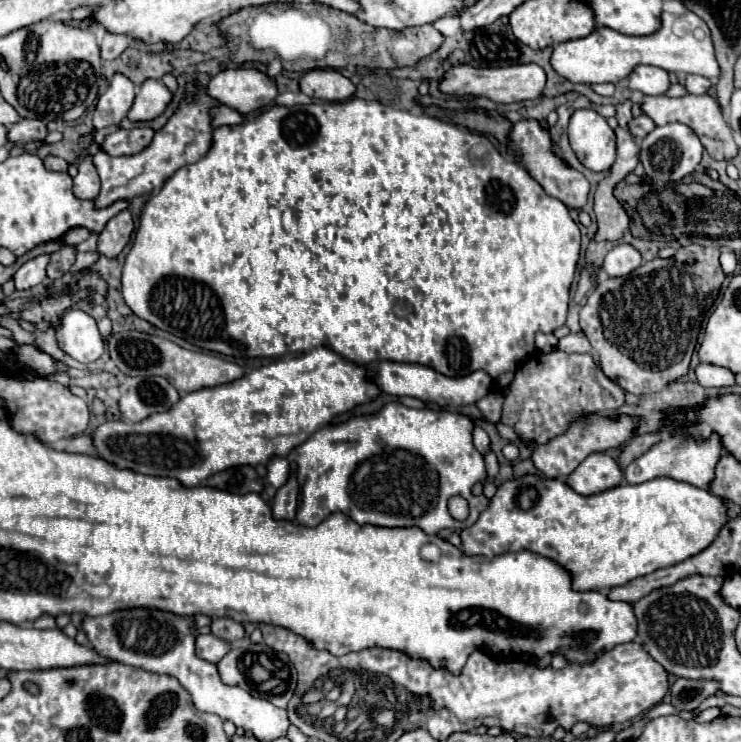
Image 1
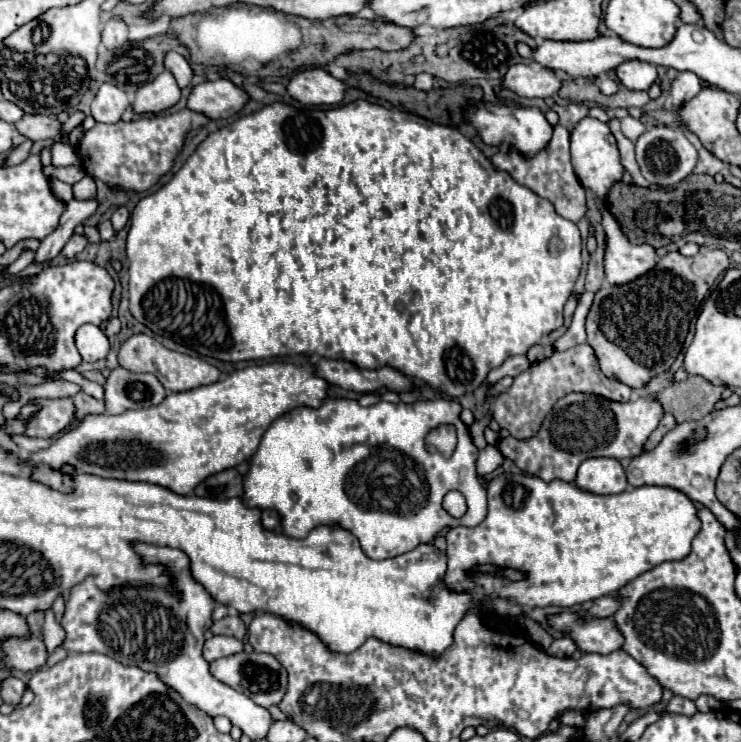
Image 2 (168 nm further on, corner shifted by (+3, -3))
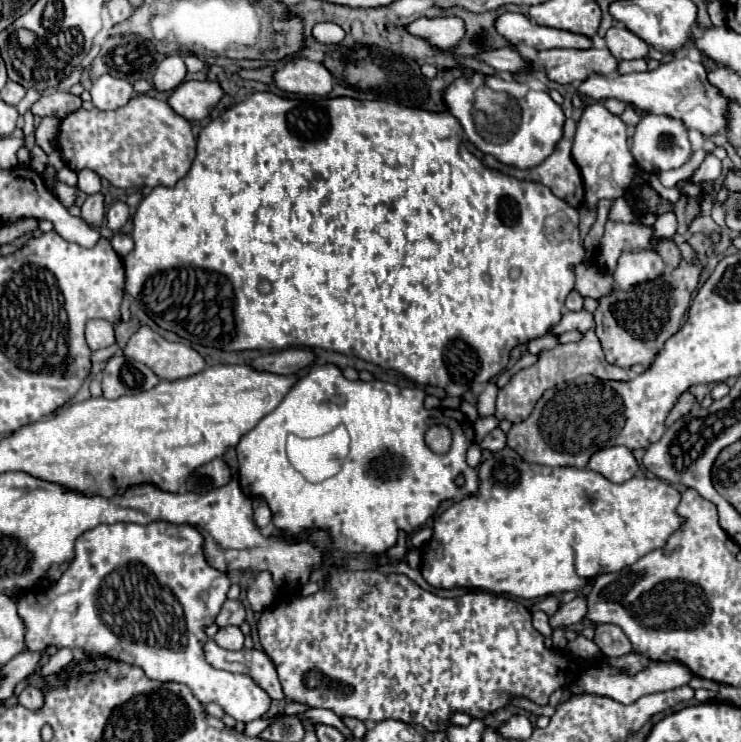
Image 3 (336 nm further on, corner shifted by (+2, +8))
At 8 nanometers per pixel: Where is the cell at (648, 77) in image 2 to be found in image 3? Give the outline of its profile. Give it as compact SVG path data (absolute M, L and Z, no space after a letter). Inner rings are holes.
M613 27L605 35L607 47L615 59L647 59L649 45L625 27Z

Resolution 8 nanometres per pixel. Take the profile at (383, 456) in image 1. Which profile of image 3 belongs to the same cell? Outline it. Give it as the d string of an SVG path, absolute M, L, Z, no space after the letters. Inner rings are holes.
M313 365L311 371L301 377L293 389L285 395L275 411L265 415L255 429L245 433L239 441L237 459L239 459L239 483L247 497L263 497L269 501L273 513L273 523L287 533L301 533L303 529L315 527L325 529L333 539L333 549L359 555L383 553L397 543L397 533L405 531L411 535L417 531L429 517L433 517L443 501L463 501L477 493L479 477L477 469L469 467L465 461L467 449L475 441L471 421L459 409L425 409L425 391L421 387L397 387L383 381L349 381L335 365ZM443 423L453 431L453 445L447 455L435 455L425 445L423 437L431 425ZM337 425L345 425L351 437L349 455L343 461L341 471L335 477L329 477L321 483L309 483L291 463L287 461L285 441L289 433L299 437L323 435ZM463 473L465 485L457 487L455 477Z

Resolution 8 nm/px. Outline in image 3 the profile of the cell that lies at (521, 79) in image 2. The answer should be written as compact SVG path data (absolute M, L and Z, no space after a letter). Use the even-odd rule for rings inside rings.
M549 49L539 51L535 61L547 75L547 79L561 85L573 81L585 81L591 75L613 75L617 71L617 59L609 49Z

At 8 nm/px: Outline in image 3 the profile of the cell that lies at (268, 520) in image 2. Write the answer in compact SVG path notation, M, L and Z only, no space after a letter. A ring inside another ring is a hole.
M255 497L255 499L253 499L253 509L255 509L255 515L253 515L255 525L261 527L261 529L263 529L265 525L269 525L269 521L271 521L271 509L269 509L267 501L261 499L261 497Z

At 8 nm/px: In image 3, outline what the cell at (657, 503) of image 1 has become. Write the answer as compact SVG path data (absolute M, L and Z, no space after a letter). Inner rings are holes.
M487 459L479 465L479 493L475 497L469 497L465 501L453 503L445 513L441 513L435 519L435 535L429 543L421 547L421 575L423 579L437 589L453 589L453 587L475 587L475 589L485 589L491 593L507 595L507 597L519 597L519 599L543 599L549 595L561 595L561 593L577 593L581 591L591 579L603 573L615 573L621 571L635 561L639 561L643 555L665 547L667 539L681 531L685 525L685 519L677 513L677 505L681 501L679 489L673 485L661 481L661 479L649 479L649 477L633 477L621 485L611 483L603 475L591 471L591 469L573 469L573 467L543 467L543 465L533 465L523 459Z

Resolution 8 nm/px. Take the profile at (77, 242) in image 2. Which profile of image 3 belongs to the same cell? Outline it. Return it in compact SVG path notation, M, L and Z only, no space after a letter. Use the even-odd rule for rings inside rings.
M95 193L89 195L85 199L85 203L81 205L81 219L89 225L89 227L99 227L103 223L105 211L103 211L103 195Z

